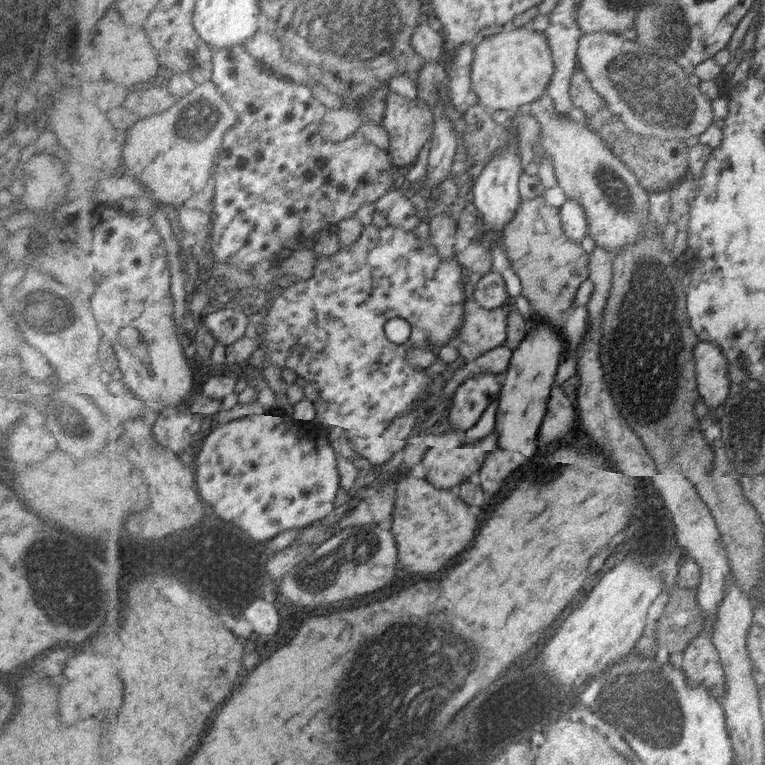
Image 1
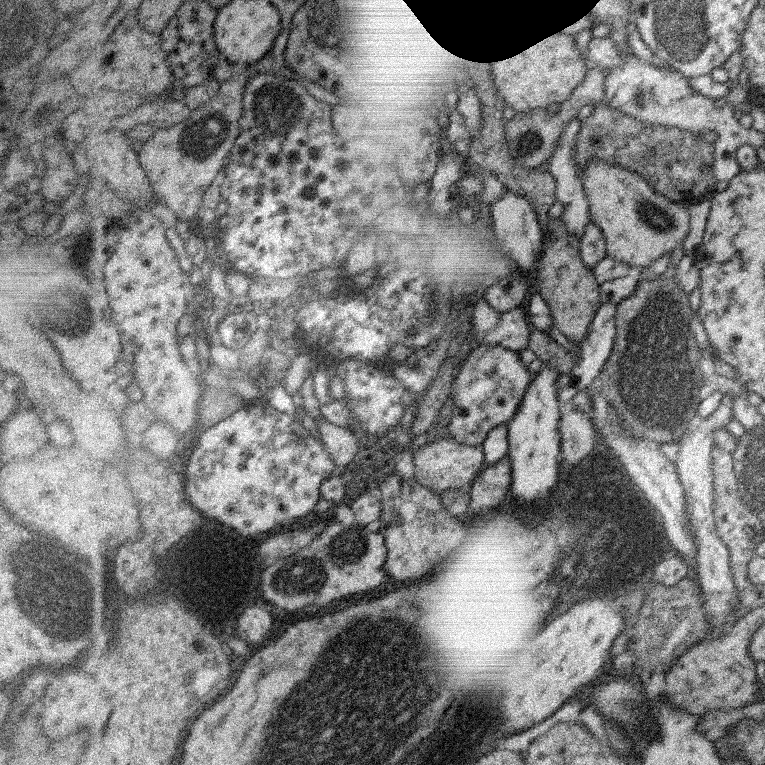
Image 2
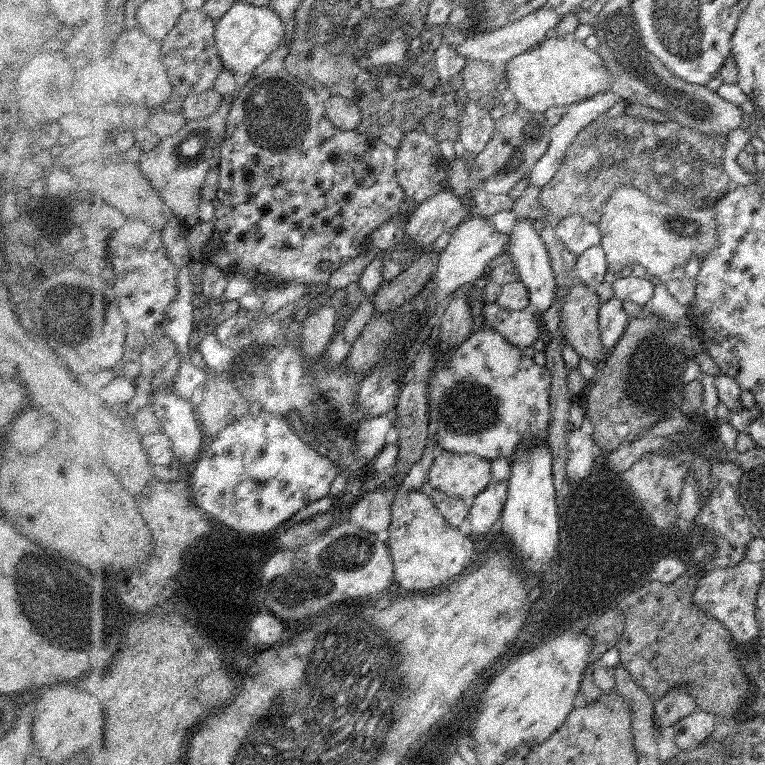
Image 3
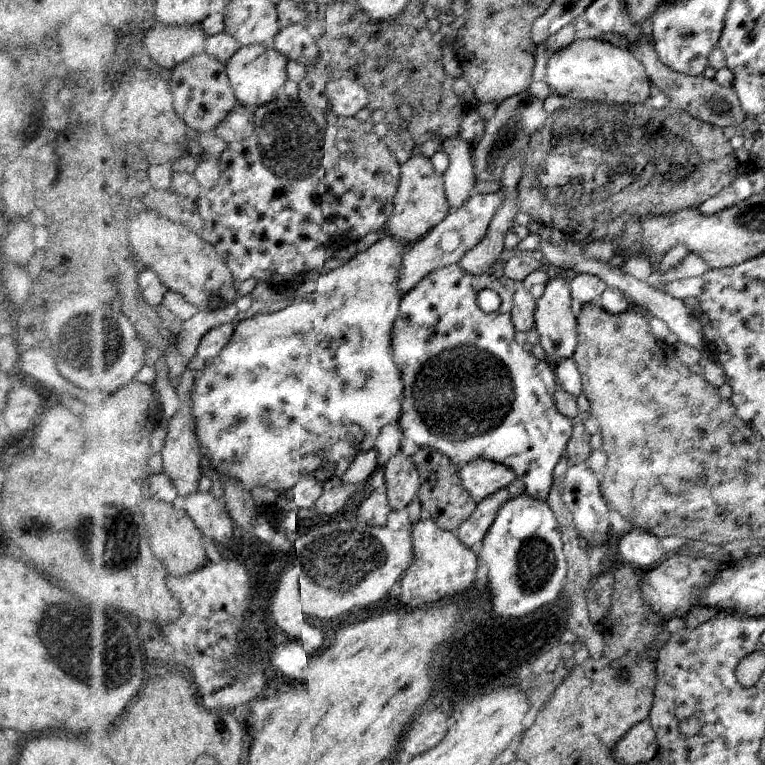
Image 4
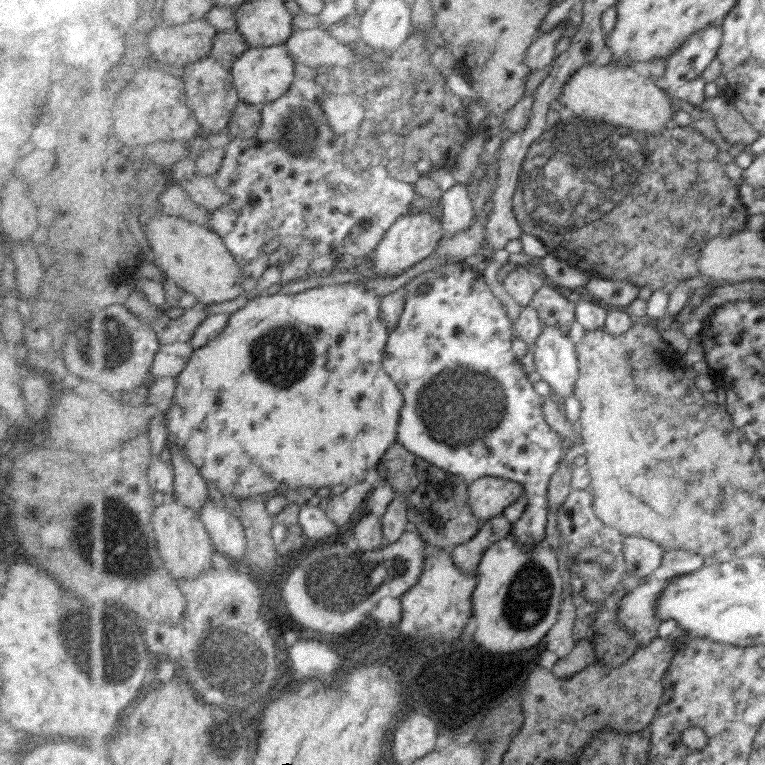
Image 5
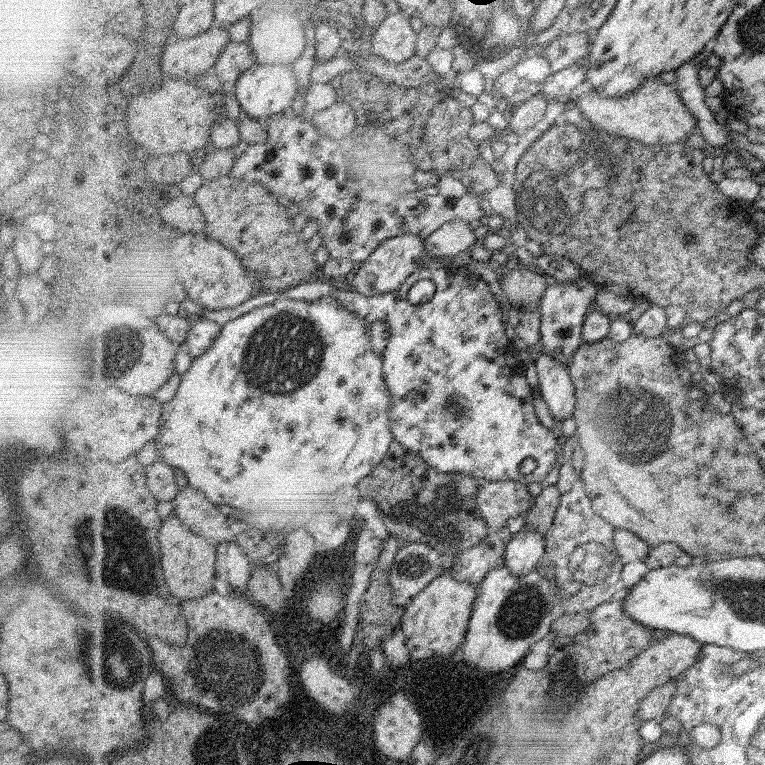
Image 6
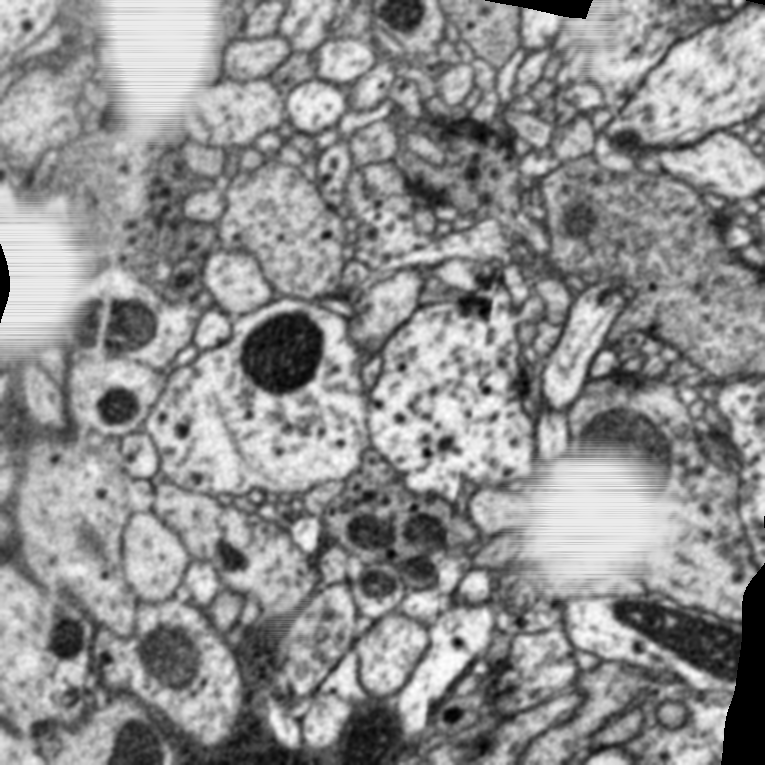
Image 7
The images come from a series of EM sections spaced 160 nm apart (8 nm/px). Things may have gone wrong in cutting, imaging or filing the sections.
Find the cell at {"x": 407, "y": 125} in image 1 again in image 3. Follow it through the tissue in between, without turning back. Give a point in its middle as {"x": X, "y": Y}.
{"x": 424, "y": 173}

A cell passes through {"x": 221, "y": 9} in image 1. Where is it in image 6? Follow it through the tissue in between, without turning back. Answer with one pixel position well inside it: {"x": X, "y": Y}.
{"x": 265, "y": 91}

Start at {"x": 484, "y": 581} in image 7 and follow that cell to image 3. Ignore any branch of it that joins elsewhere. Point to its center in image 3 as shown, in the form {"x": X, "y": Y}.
{"x": 486, "y": 399}

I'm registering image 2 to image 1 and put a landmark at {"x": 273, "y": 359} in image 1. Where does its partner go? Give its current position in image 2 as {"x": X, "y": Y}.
{"x": 287, "y": 361}

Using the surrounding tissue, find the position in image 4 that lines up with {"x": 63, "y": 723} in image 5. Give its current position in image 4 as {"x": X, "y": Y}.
{"x": 63, "y": 736}

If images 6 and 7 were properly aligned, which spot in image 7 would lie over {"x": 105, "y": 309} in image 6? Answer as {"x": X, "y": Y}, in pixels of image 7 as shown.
{"x": 119, "y": 275}

